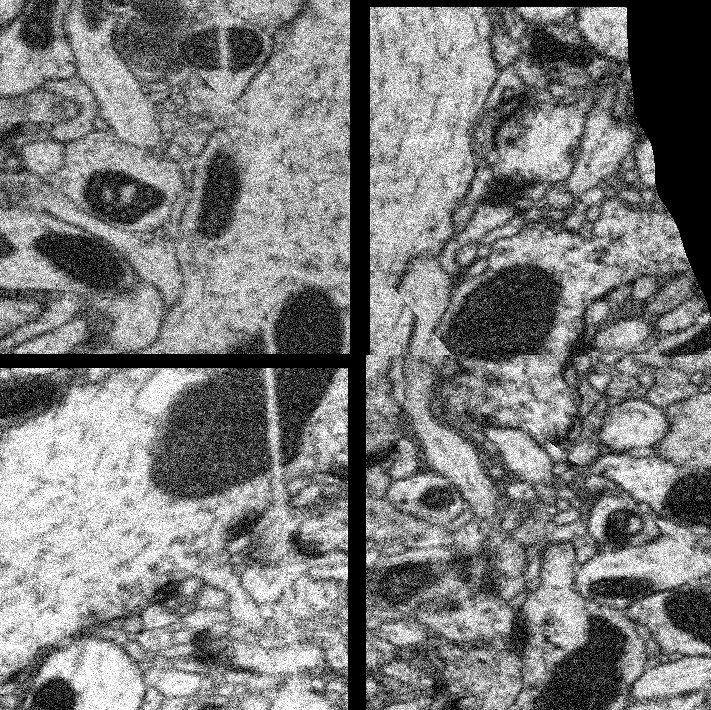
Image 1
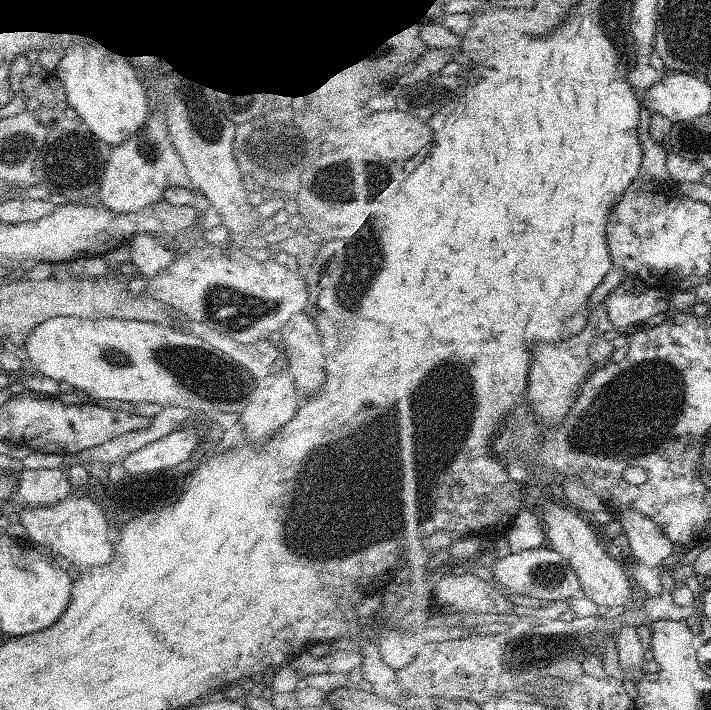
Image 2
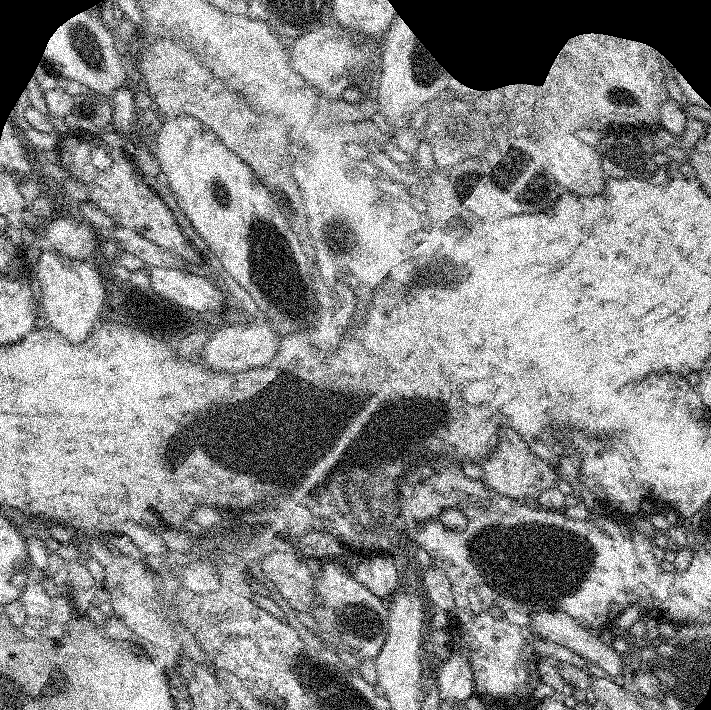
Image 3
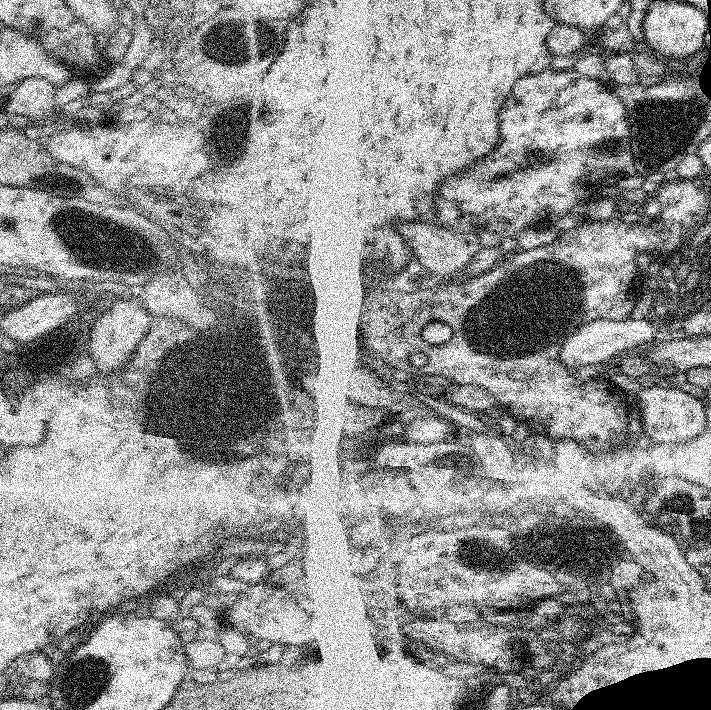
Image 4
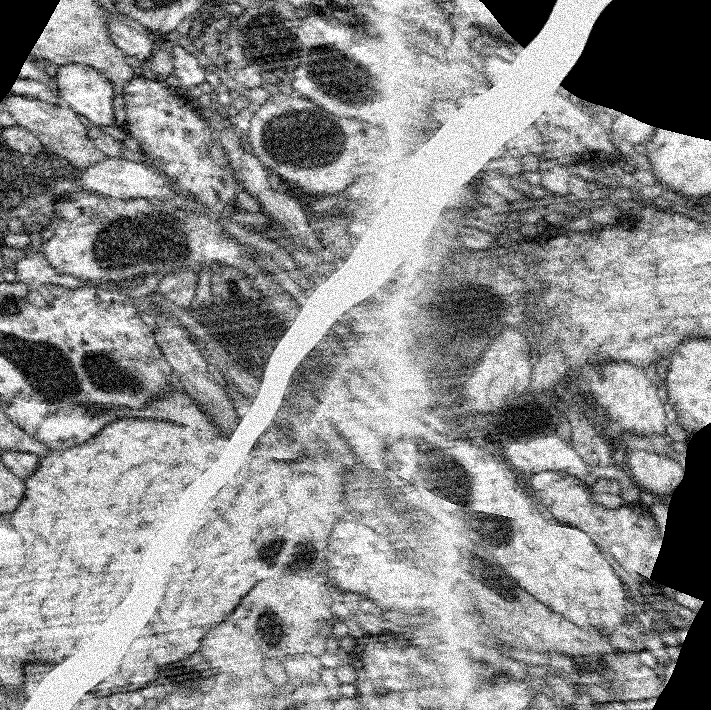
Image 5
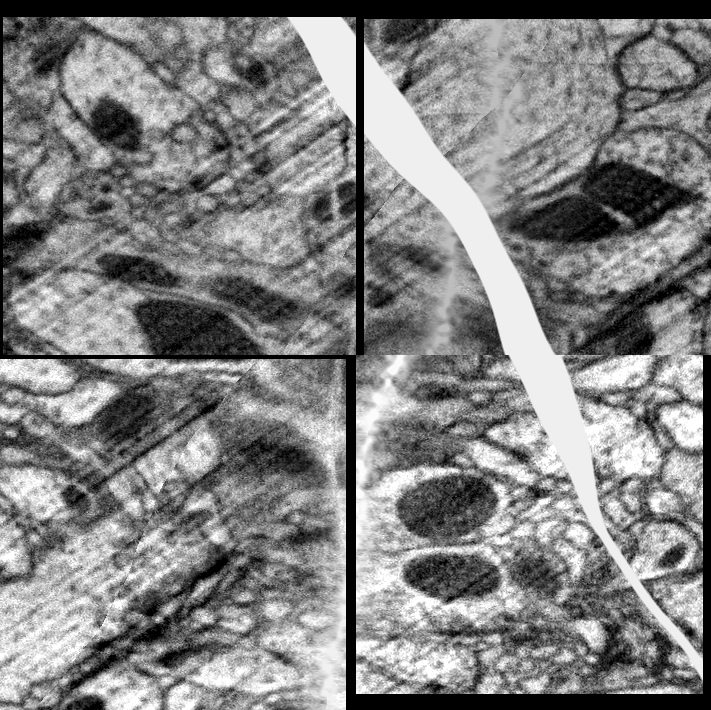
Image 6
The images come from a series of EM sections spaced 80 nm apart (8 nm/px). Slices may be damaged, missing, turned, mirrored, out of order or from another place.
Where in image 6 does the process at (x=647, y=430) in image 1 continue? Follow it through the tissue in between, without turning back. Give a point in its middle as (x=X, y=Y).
(x=690, y=426)

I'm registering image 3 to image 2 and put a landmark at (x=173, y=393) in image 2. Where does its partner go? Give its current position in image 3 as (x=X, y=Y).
(x=236, y=254)

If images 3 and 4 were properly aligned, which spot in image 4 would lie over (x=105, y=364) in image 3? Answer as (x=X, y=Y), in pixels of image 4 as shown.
(x=70, y=431)

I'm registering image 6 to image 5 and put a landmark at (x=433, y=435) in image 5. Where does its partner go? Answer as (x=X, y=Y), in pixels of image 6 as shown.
(x=194, y=363)

